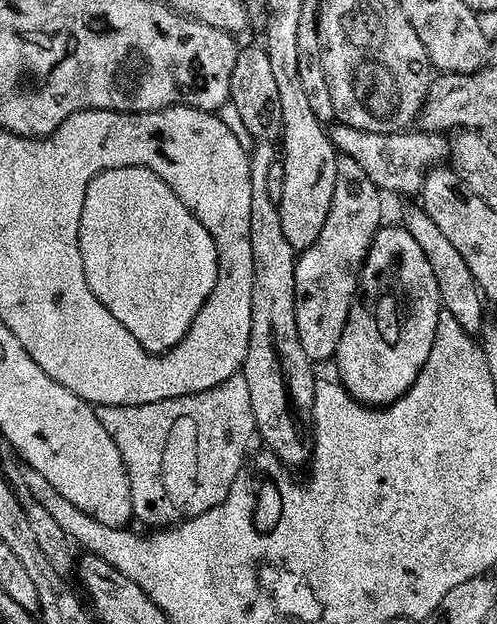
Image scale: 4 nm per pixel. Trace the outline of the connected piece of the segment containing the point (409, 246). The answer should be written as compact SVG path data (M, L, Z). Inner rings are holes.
M383 228L374 237L366 265L362 267L358 297L354 299L336 355L336 369L347 393L366 408L389 407L410 393L432 356L438 321L444 313L440 288L436 288L436 276L432 276L432 266L424 252L420 252L420 244L416 244L404 228L397 229Z

